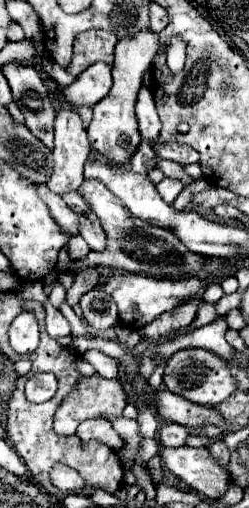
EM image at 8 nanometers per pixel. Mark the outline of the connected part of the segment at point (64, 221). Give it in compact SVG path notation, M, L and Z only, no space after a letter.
M37 186L37 194L49 206L53 220L59 224L59 228L65 234L69 234L69 236L79 234L79 222L81 222L81 214L79 212L75 212L71 206L67 206L65 200L61 196L53 194L47 186Z

